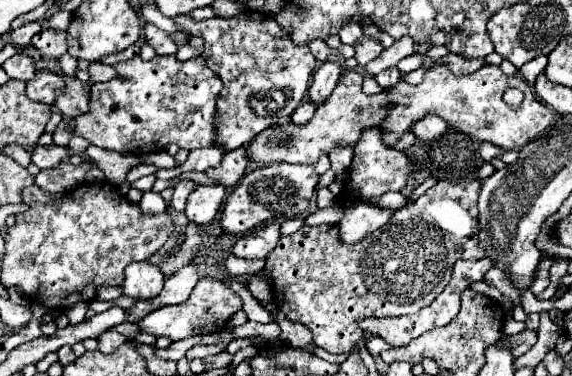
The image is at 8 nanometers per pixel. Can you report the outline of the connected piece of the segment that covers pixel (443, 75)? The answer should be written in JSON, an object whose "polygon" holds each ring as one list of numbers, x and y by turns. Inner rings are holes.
{"polygon":[[440,64,424,76,422,84,414,86,404,78,378,94,366,96,362,92,362,76,356,70,342,70,342,84,316,108,308,124,272,124,256,134,246,144,246,158,252,166,270,166,270,164,316,164,320,154,330,154,336,146,356,146,362,138,362,132,368,128,378,128,382,132,382,142,386,148,406,134,412,132,412,124,424,118,426,114,436,114,448,122,450,128,462,132,478,142,490,142,504,150,518,150,528,142,536,140,552,122,552,110,542,104,536,94,530,90,528,82,518,76,506,76,498,66,482,66,480,70,456,76,450,72,448,64],[506,88,520,88,524,92,524,102,518,108,510,108,502,102]]}

